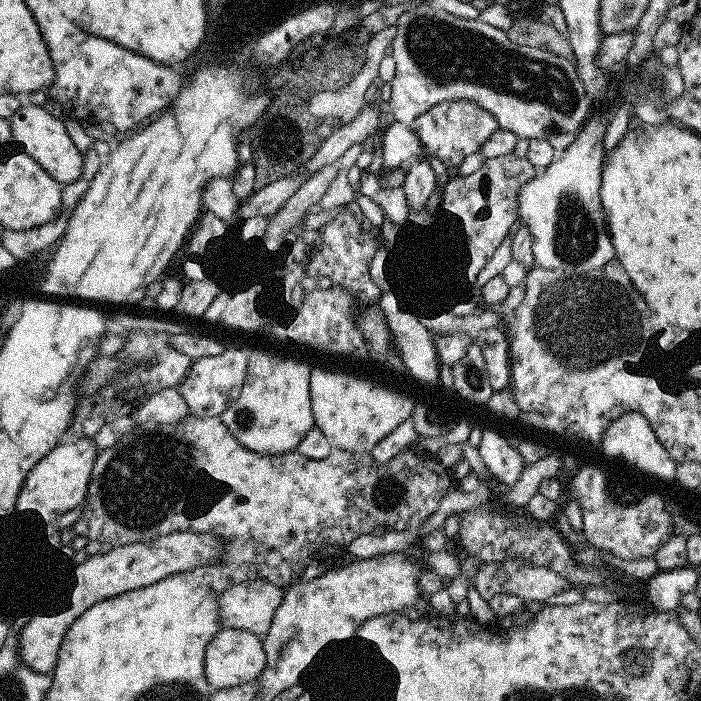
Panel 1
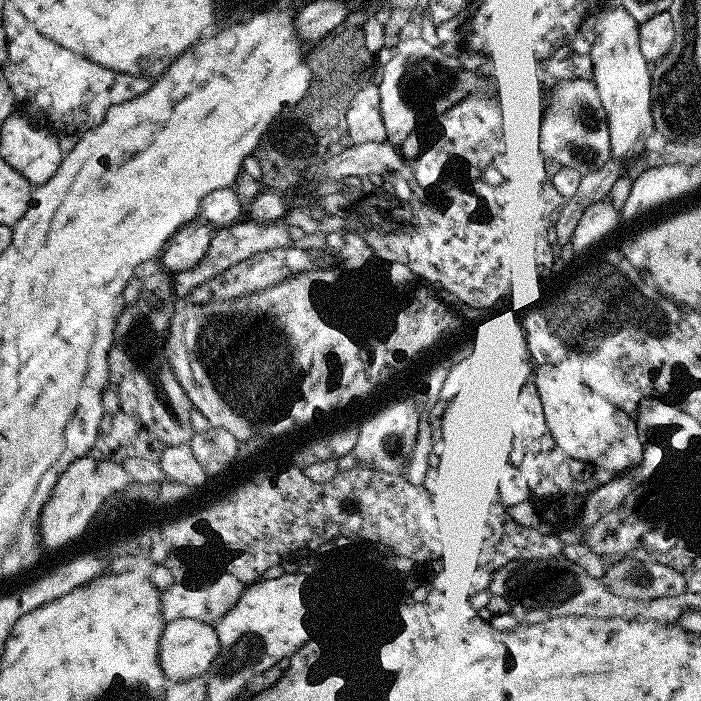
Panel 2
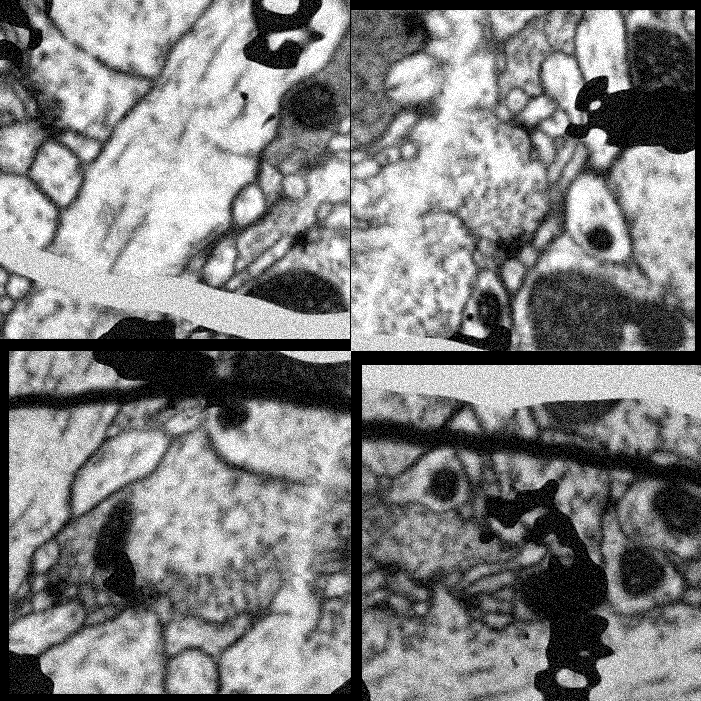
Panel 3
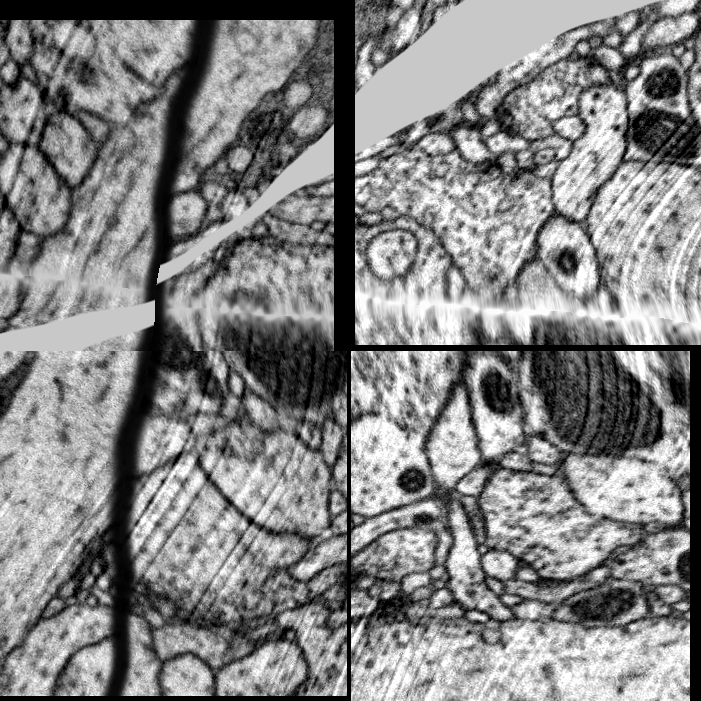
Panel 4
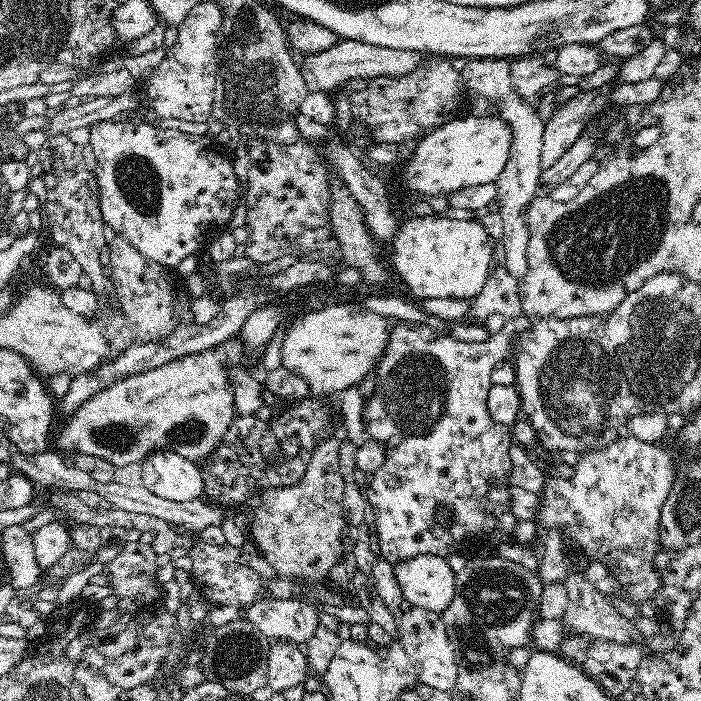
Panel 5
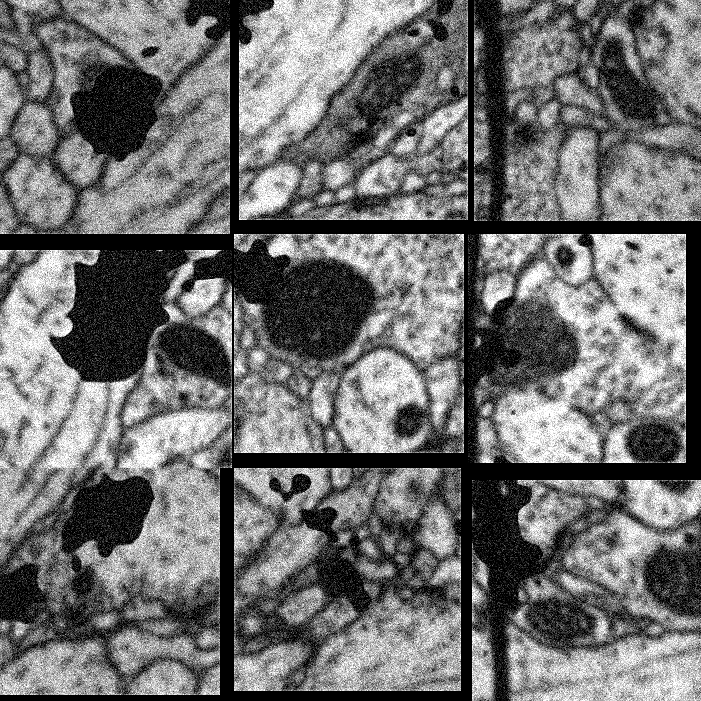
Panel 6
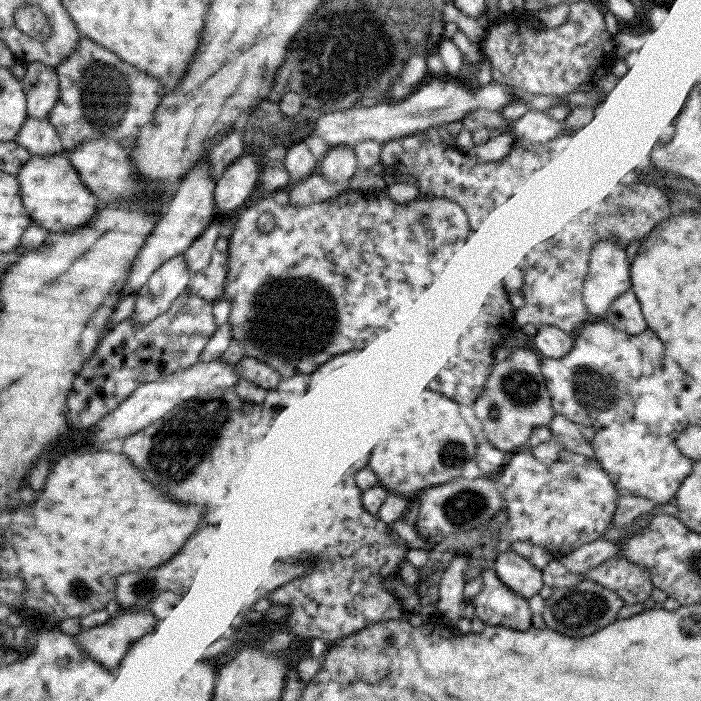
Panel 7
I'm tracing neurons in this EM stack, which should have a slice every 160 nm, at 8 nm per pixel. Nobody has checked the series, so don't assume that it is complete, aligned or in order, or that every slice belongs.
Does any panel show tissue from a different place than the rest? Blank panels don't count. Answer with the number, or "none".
5

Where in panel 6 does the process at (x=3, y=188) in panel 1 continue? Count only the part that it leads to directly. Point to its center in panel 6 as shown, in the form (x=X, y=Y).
(x=42, y=198)

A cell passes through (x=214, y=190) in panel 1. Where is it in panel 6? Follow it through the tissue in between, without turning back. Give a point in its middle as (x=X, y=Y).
(x=272, y=191)

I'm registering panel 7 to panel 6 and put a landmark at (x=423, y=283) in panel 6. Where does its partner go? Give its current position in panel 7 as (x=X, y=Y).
(x=382, y=296)

